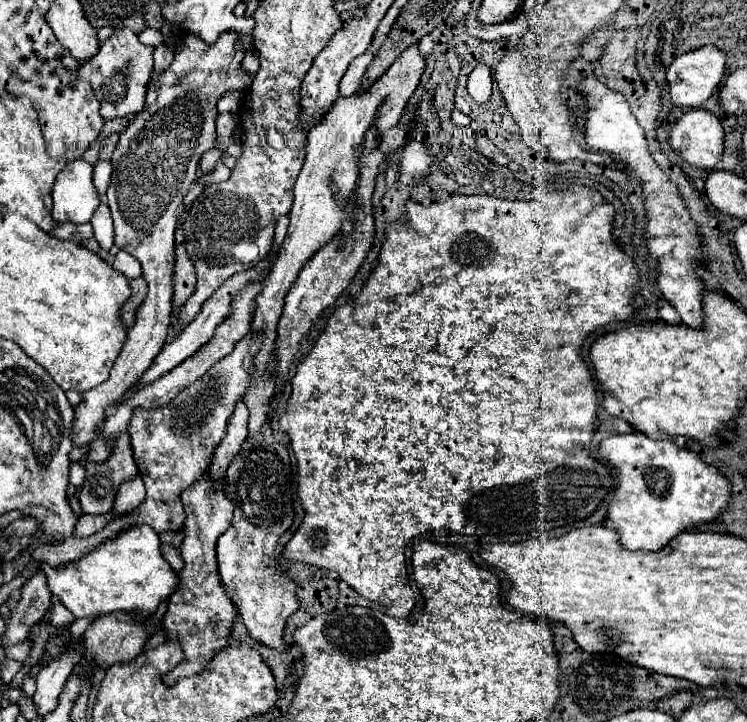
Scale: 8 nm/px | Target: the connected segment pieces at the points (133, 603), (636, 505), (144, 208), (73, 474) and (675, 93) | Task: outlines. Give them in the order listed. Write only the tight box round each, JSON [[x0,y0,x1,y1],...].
[[41,525,179,621],[599,433,731,551],[75,31,253,445],[69,463,85,487],[667,45,727,107]]

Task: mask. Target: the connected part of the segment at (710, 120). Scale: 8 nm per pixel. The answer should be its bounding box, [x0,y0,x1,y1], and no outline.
[669,109,723,169]

